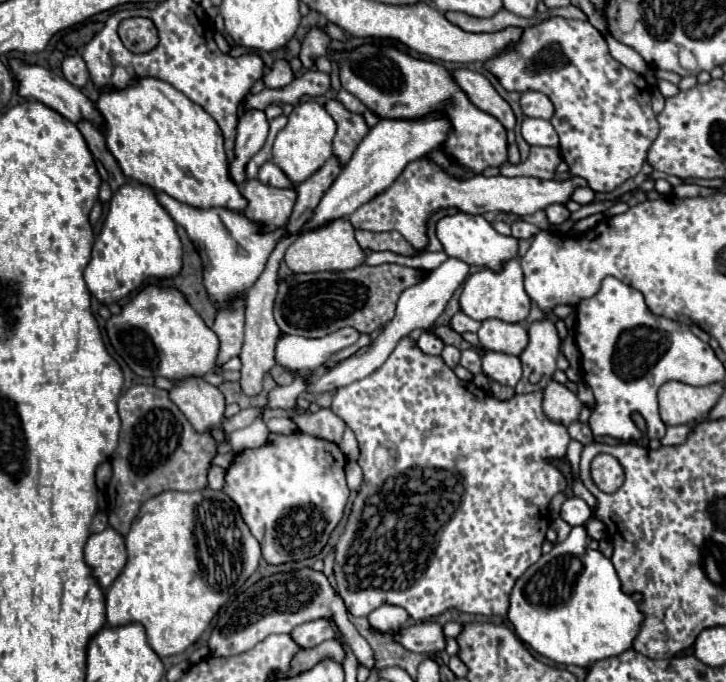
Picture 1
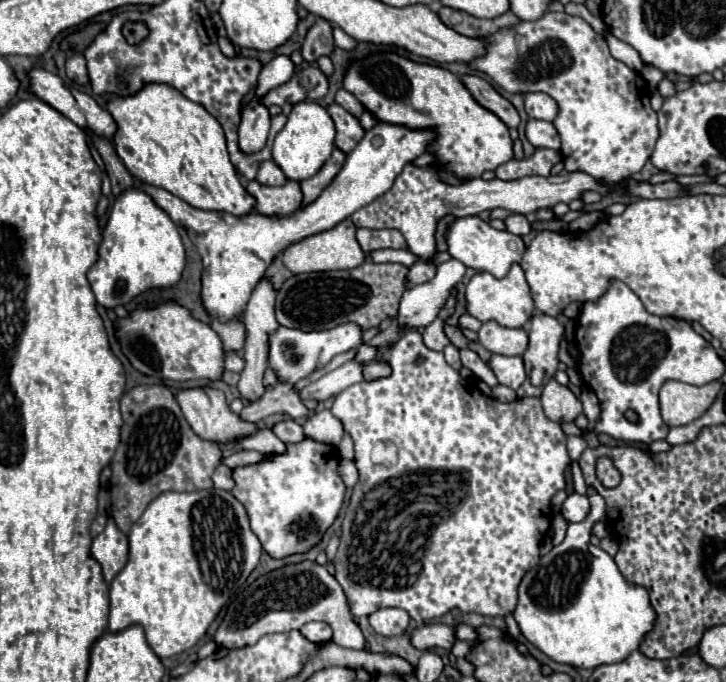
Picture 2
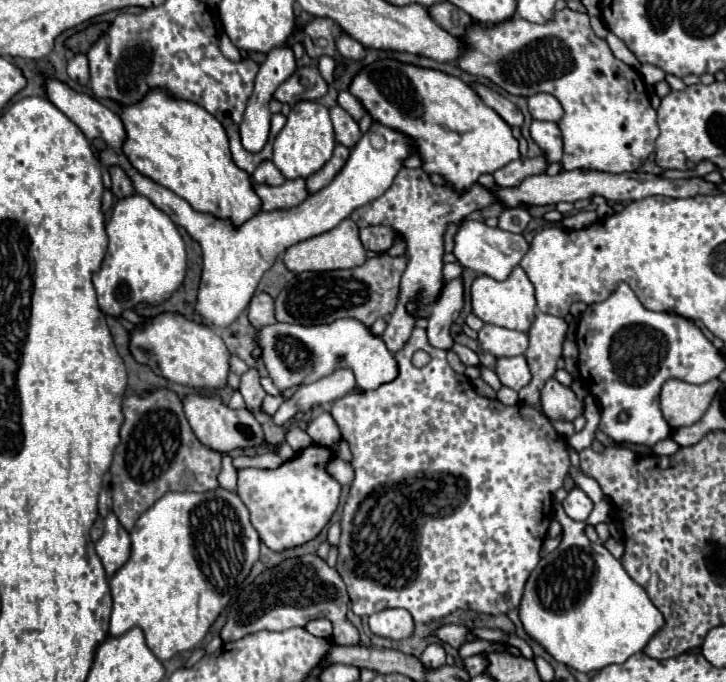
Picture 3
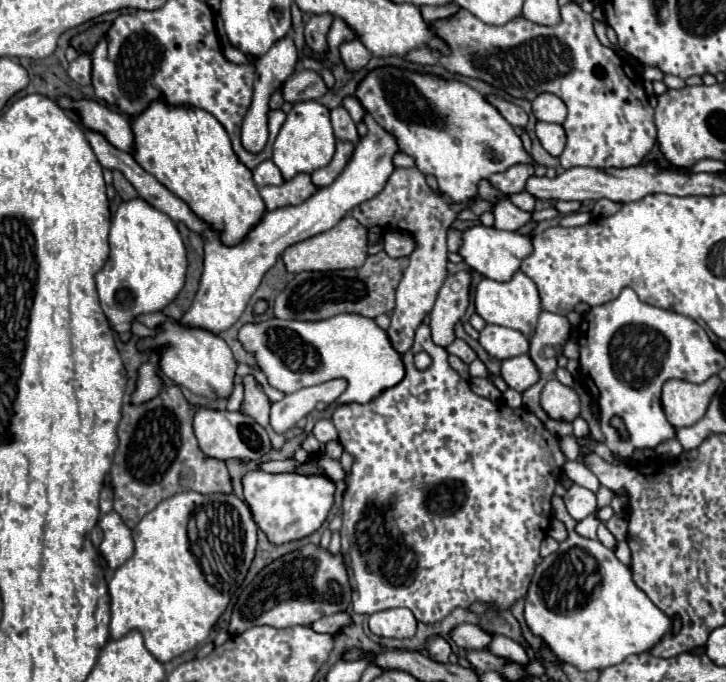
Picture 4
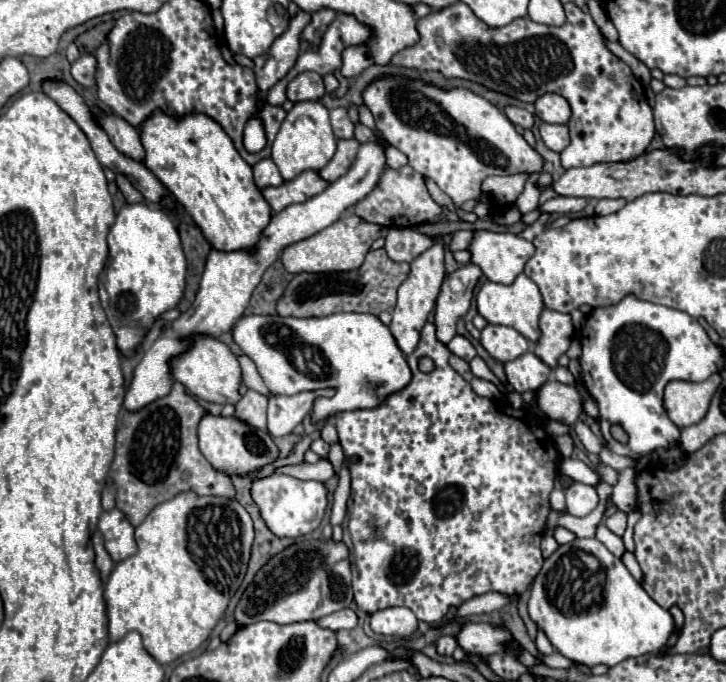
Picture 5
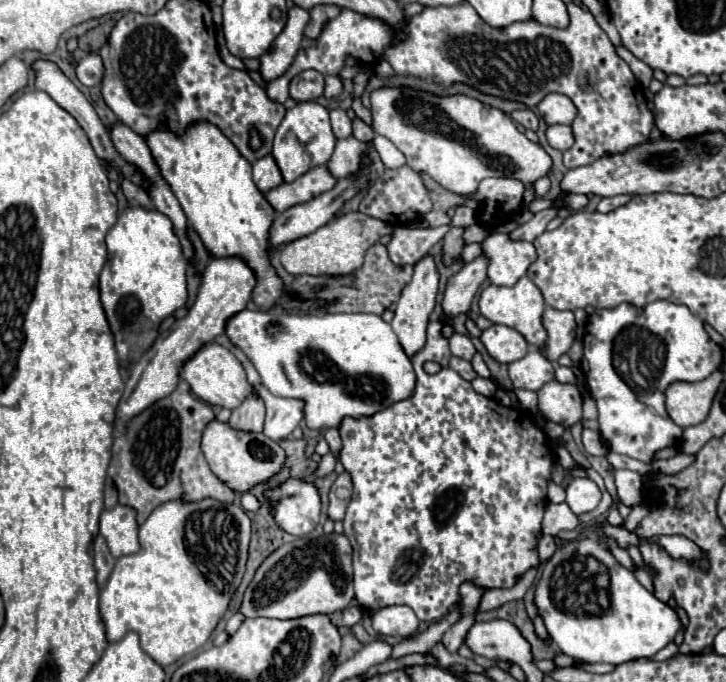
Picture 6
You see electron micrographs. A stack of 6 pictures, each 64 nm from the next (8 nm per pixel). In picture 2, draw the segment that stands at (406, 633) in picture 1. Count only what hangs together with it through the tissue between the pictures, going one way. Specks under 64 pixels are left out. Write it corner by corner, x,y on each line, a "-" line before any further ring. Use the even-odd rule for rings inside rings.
426,624
416,628
412,634
412,644
420,650
428,648
446,648
450,650
456,642
456,630
446,624

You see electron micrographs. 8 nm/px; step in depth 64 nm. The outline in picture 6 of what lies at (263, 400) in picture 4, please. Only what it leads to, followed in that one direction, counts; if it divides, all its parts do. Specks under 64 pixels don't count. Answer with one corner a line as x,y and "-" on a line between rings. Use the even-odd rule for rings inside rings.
250,396
242,406
232,410
228,424
234,430
244,432
262,432
264,426
264,402
256,396

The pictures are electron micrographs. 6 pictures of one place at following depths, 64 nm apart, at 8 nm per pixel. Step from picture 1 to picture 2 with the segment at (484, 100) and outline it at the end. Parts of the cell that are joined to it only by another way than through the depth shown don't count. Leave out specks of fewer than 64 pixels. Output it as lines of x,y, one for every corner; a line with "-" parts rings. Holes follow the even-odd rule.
464,76
462,82
472,92
472,96
478,100
478,104
494,112
508,128
516,128
520,124
520,116
516,108
506,98
502,98
486,80
478,76

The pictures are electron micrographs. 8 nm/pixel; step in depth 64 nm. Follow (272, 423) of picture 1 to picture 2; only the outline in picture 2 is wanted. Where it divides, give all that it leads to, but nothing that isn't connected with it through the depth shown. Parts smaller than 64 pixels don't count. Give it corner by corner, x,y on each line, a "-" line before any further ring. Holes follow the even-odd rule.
286,418
276,424
276,436
286,444
296,444
306,438
302,432
302,426
298,422
294,422
292,418

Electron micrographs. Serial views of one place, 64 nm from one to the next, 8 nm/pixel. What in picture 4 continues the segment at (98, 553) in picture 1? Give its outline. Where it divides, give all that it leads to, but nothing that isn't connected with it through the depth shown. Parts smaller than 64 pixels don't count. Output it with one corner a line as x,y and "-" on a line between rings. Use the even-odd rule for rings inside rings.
108,512
100,518
100,528
104,532
100,552
108,560
110,570
116,570
120,564
124,564
132,552
134,552
134,540
130,528
122,522
118,512

